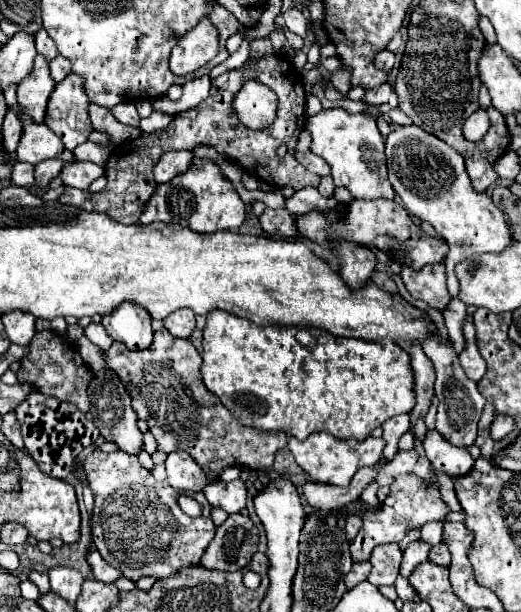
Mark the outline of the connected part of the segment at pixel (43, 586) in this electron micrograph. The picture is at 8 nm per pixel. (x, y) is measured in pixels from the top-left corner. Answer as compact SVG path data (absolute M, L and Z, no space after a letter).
M32 570L32 572L28 574L28 580L30 580L30 582L34 582L34 584L40 588L40 594L46 594L46 592L50 590L48 574L44 574L44 572L36 572L36 570Z

